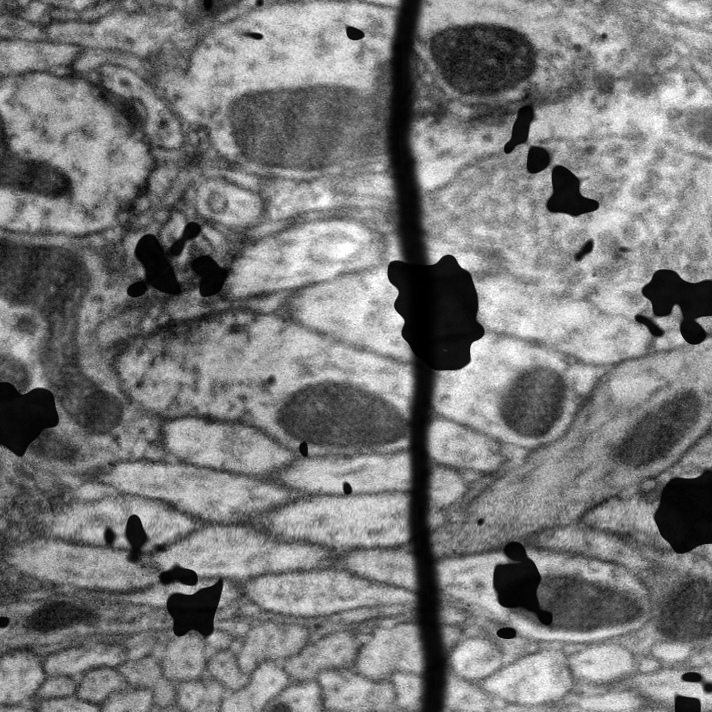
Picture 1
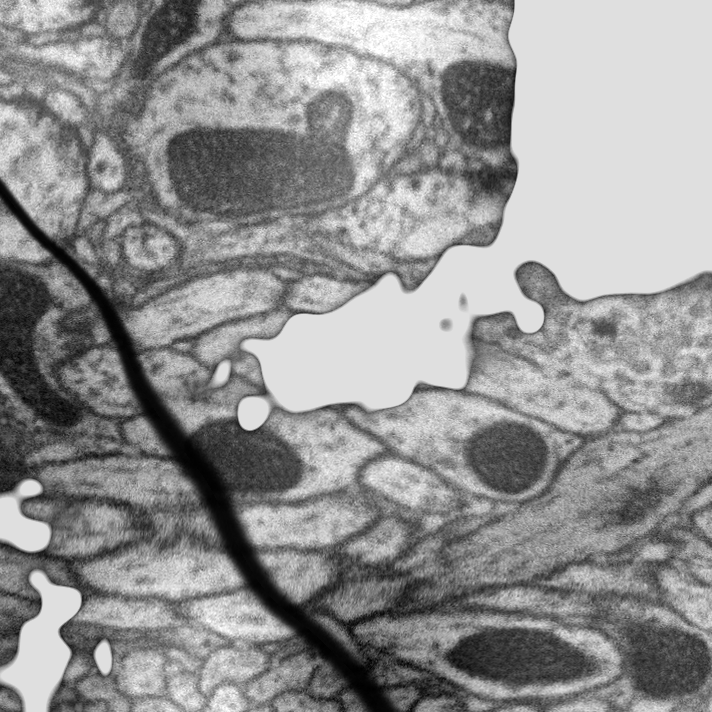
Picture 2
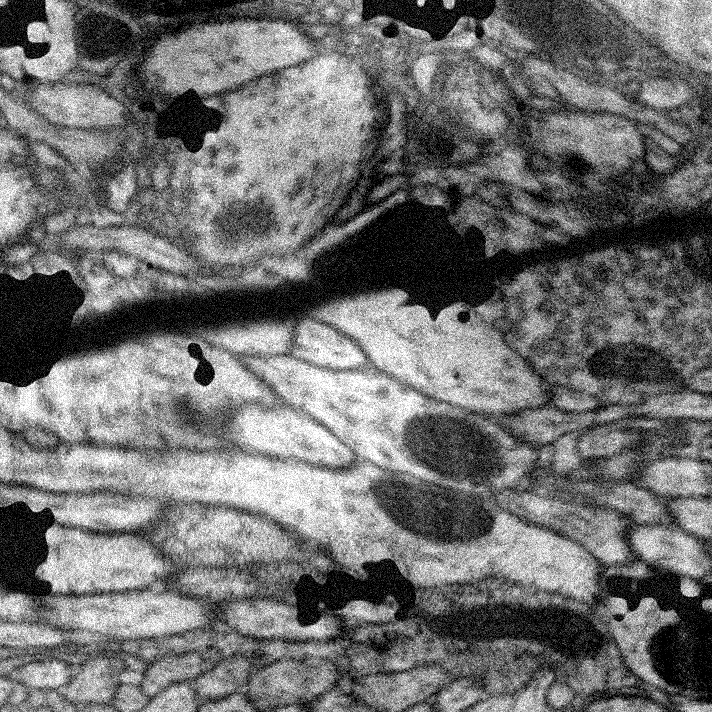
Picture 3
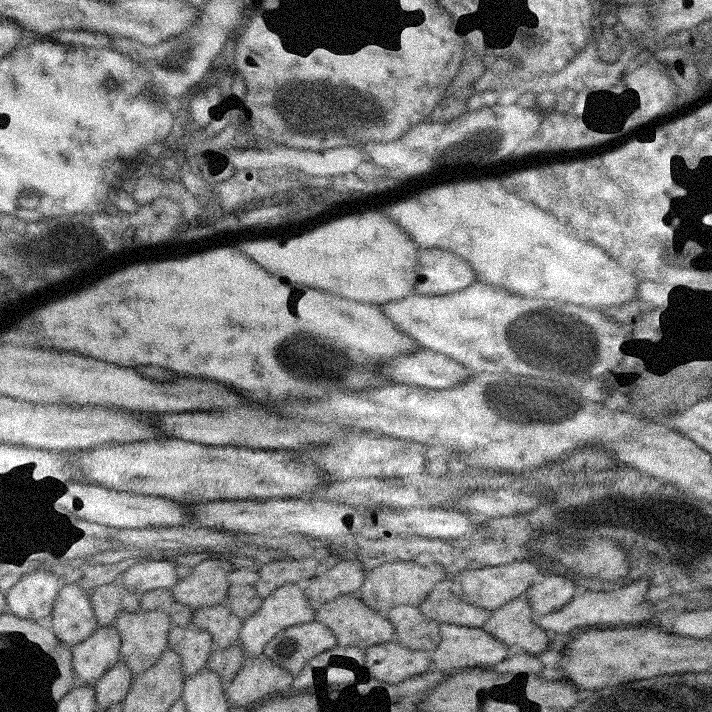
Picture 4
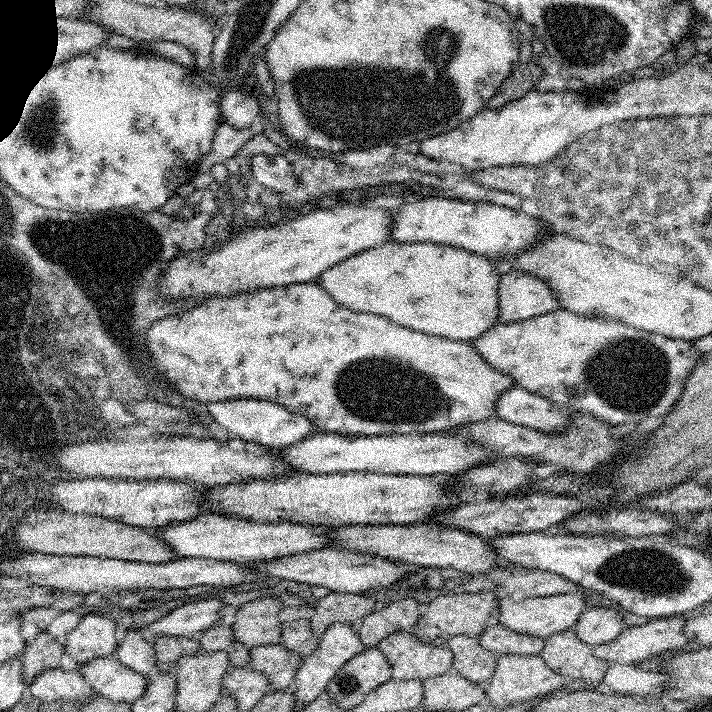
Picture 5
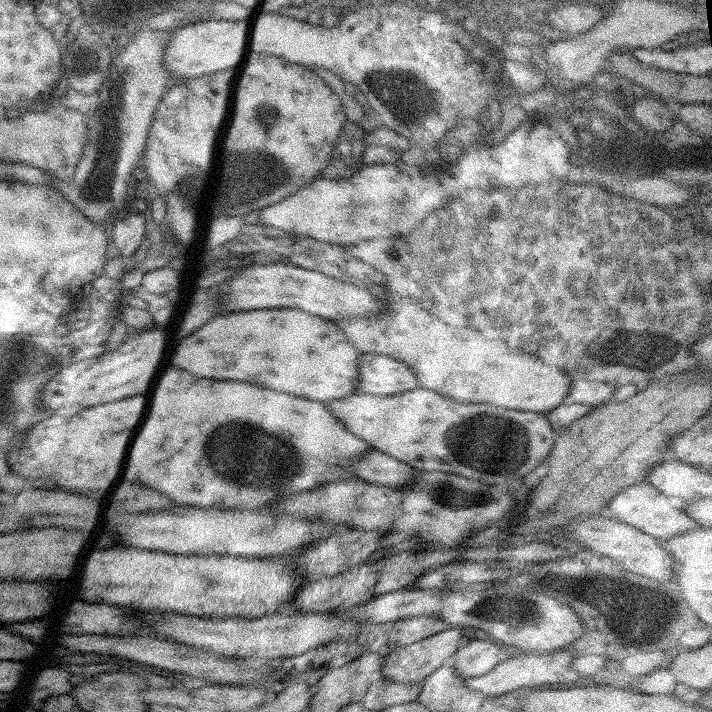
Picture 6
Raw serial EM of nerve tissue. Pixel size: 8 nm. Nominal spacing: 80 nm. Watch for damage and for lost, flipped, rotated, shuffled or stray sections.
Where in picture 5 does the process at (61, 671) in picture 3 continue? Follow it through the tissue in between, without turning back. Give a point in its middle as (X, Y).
(190, 621)

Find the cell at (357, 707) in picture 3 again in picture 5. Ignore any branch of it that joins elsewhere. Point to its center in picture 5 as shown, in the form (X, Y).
(500, 641)

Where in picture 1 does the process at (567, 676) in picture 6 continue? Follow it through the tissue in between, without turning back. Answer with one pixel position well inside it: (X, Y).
(539, 680)

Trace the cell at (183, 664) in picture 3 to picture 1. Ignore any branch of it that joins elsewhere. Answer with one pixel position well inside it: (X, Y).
(270, 641)

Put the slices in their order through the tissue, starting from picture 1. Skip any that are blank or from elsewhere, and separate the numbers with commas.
1, 2, 5, 6, 4, 3

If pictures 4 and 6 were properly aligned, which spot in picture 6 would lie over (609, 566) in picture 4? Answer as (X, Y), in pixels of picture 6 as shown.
(544, 628)

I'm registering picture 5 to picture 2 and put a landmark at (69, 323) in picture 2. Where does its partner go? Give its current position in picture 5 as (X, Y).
(178, 279)

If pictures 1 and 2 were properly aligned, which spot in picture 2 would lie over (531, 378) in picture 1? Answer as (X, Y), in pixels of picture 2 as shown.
(511, 436)

